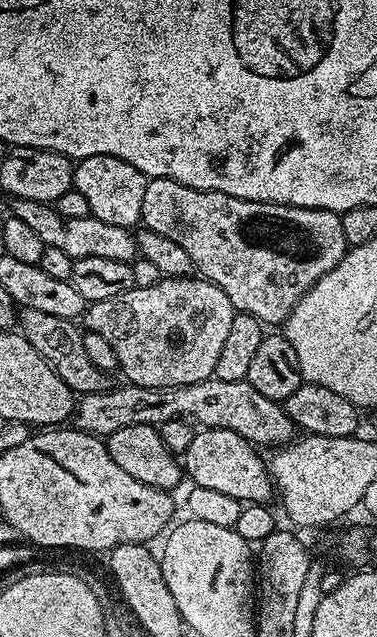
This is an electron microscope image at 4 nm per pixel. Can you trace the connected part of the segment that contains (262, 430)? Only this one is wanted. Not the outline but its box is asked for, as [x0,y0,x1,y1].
[73,377,297,448]

